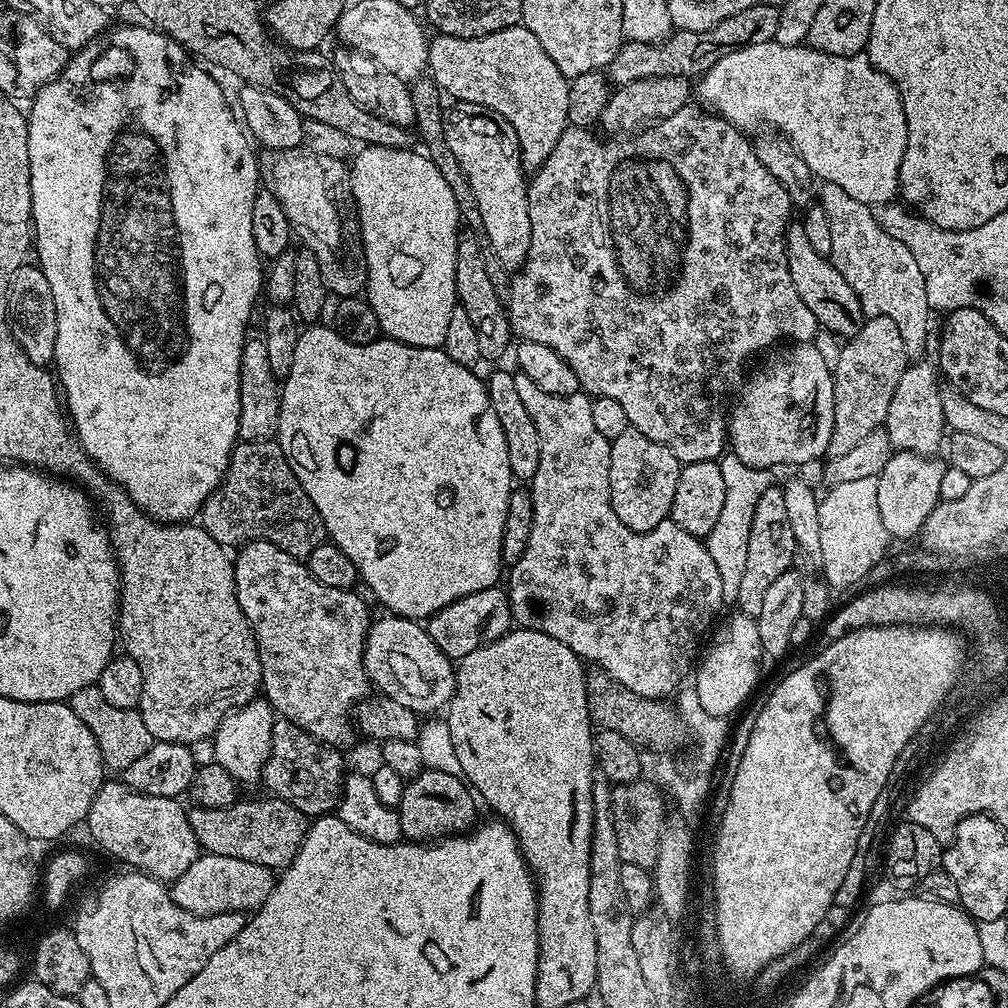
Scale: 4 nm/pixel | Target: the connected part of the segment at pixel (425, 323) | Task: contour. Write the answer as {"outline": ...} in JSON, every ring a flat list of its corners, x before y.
{"outline":[[364,146,359,150,360,153,356,152,351,157,350,171,352,173,352,193,356,199,356,213,360,219,360,241,364,244,364,261,368,271,368,287,366,289,368,304,374,310,374,314,378,314,381,333,387,339,397,340,415,348,439,348,446,338,446,326,450,326,450,314,458,306,456,255,458,254,458,238,462,231,462,221,458,202,454,202,454,190,450,190,450,186,446,186,446,178,442,178,442,174,438,174,438,166,434,166,434,162,419,151,416,153,408,148,373,148,371,146]]}

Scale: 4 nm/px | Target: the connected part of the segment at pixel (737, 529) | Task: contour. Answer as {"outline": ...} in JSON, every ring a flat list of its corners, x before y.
{"outline":[[725,454,718,461,722,478,726,485,726,503,718,523,706,537,708,552,718,566,718,578,722,578,722,594,725,605,735,605,738,586,742,583,742,569,746,566,746,542,750,538,750,522,754,522,754,506,758,498,770,487,769,473,763,468,751,468,743,464,737,456]]}

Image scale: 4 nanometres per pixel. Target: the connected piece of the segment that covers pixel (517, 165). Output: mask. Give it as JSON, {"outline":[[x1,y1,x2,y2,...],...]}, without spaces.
{"outline":[[453,103,444,113,444,133,446,143,454,158,458,158,458,166,466,174,470,182,470,190,474,190,474,202,478,202,478,211,482,214,483,225,486,226,487,237,494,246,494,254,498,254,502,266,509,270,519,269,530,250,530,210,528,209,528,180,523,162,520,160,518,134,514,126,493,109,486,105]]}

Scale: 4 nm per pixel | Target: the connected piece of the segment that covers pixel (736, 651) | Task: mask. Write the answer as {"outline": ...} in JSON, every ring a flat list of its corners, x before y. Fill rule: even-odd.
{"outline":[[743,614,735,615,730,617,720,629,717,627,711,633,712,649,708,653,707,651,703,653,704,661,702,656,694,672,694,680,696,676,694,687,698,699,702,701,702,707,710,710,710,714,725,718,731,717,749,703,751,696,748,695,756,688,756,679,760,676,759,660,762,660,755,619]]}

